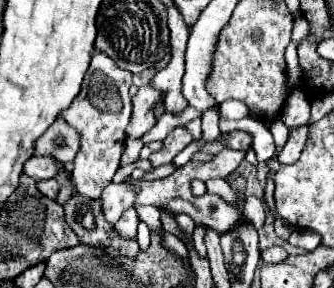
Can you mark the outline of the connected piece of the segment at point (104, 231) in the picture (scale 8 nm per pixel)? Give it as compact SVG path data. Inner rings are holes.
M73 193L69 201L63 203L65 221L75 231L81 243L97 245L97 247L115 247L123 249L123 255L137 255L139 245L137 239L121 239L111 227L111 223L101 213L99 199L85 199L79 193Z

